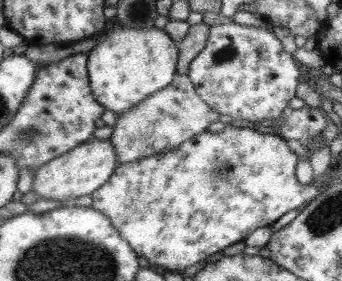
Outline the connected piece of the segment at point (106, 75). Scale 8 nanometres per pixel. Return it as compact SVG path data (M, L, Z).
M110 26L105 38L88 52L89 85L105 109L122 115L155 92L169 86L176 74L178 46L165 31Z

